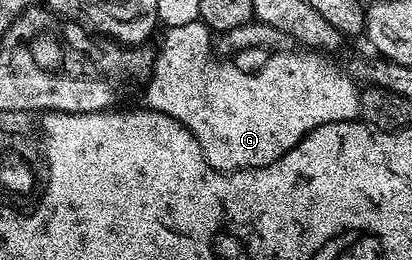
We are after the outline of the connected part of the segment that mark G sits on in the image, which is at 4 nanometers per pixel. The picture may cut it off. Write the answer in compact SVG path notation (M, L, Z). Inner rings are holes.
M200 19L183 21L186 21L183 25L172 26L163 35L162 46L157 46L154 71L144 85L145 104L185 125L196 143L200 143L200 151L213 169L230 173L233 169L264 167L280 159L280 155L292 151L292 147L296 147L296 143L300 143L300 139L316 127L333 121L353 121L358 117L359 86L345 68L338 66L337 69L332 62L322 58L325 56L314 51L274 51L257 72L245 73L229 60L215 56L212 52L212 31L204 22Z

